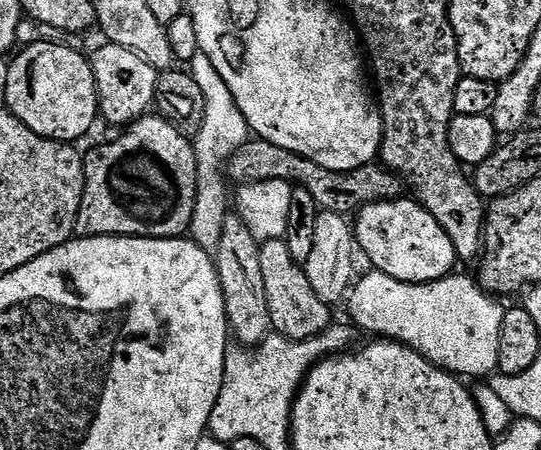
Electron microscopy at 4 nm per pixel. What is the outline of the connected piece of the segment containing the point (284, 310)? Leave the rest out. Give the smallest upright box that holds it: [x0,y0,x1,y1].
[260,239,333,341]

